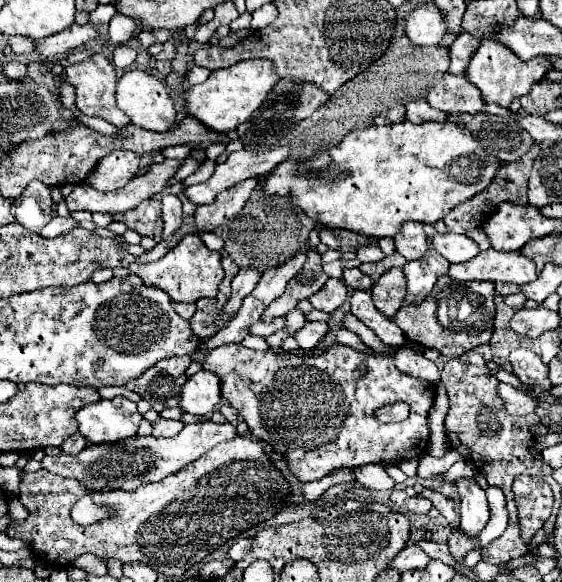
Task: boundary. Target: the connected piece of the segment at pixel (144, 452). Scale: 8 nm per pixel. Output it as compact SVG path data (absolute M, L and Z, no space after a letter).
M193 422L187 424L175 438L155 438L155 436L133 436L131 440L123 440L123 444L97 444L87 446L79 456L45 456L41 460L42 468L49 470L51 474L59 474L65 478L75 478L83 486L89 486L91 490L101 490L105 486L109 488L123 488L127 492L135 490L139 484L161 480L163 476L169 476L173 472L179 472L189 462L203 456L207 450L215 448L221 442L227 442L235 438L239 432L233 424L213 424L213 422Z

